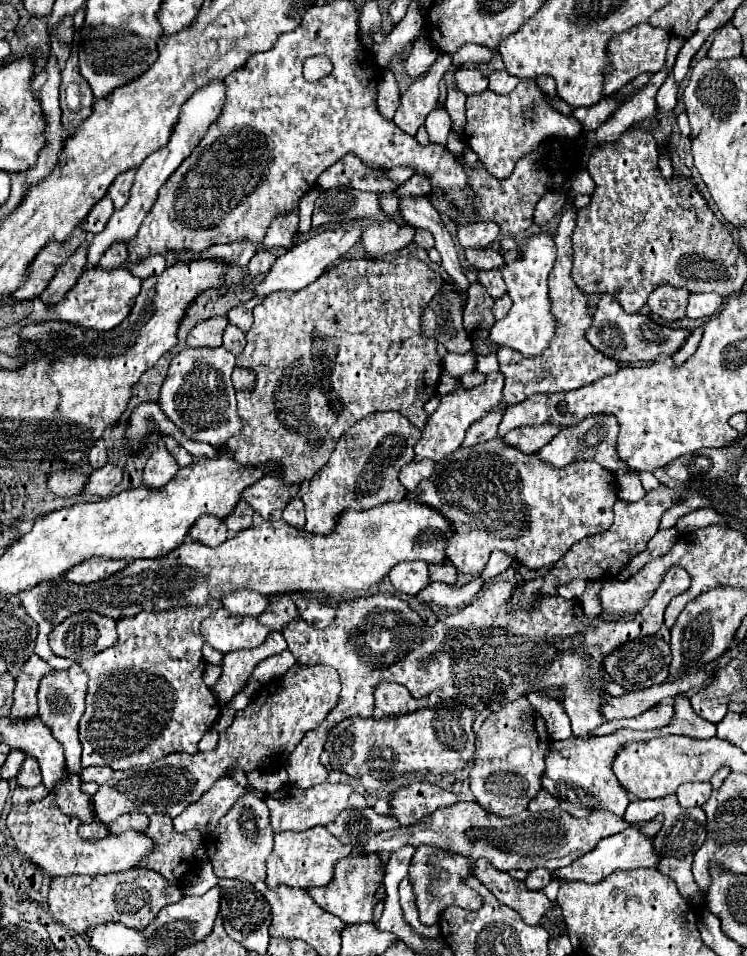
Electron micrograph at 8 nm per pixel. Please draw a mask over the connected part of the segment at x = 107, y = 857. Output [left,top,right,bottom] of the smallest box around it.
[7,794,151,878]

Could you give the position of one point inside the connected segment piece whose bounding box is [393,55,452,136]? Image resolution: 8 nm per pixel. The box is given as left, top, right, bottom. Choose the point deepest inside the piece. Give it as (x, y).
(421, 97)

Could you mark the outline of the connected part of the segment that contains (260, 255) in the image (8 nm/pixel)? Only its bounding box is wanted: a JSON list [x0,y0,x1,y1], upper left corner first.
[247,250,277,276]

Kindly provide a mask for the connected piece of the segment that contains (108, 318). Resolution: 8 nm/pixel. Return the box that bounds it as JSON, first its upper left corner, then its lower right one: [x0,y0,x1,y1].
[45,266,141,332]

